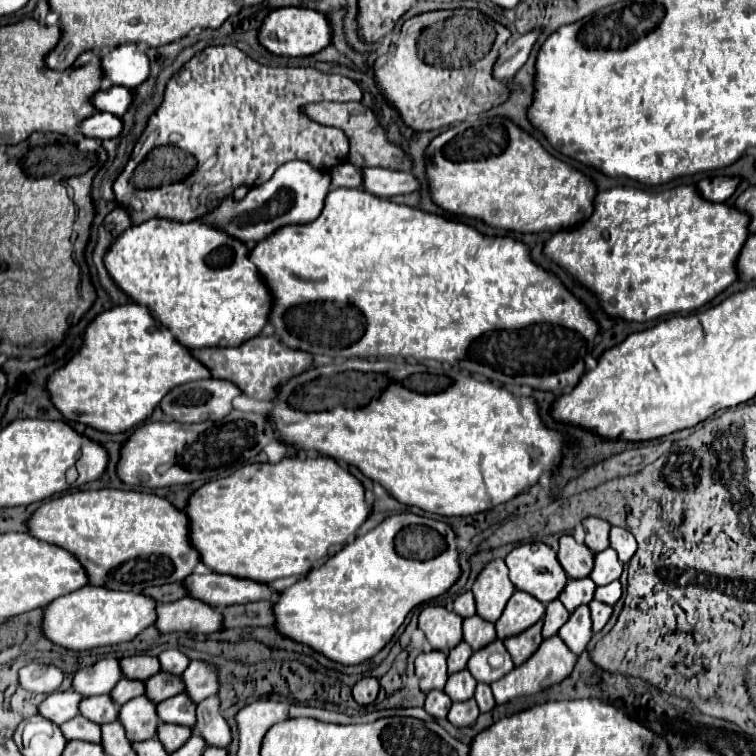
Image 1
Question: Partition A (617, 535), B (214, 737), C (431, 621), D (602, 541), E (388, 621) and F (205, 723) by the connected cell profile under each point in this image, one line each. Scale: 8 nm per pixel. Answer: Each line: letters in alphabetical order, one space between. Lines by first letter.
A
B F
C
D
E

